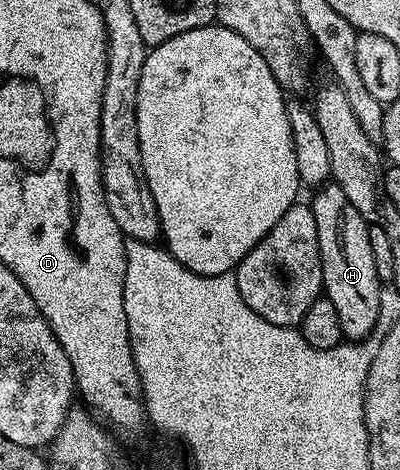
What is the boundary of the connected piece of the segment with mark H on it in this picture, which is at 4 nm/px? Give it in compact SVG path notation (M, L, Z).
M326 183L316 190L311 200L315 227L319 231L321 283L339 315L341 332L350 342L357 343L372 333L379 319L379 293L383 282L375 271L375 255L371 255L369 225L351 207L351 199L343 195L343 187Z

